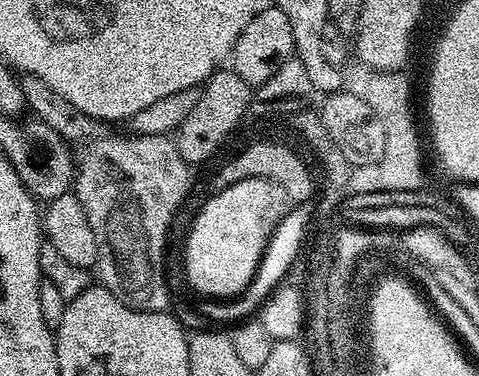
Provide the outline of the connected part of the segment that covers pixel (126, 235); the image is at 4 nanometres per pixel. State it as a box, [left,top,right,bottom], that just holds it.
[20,75,192,312]

